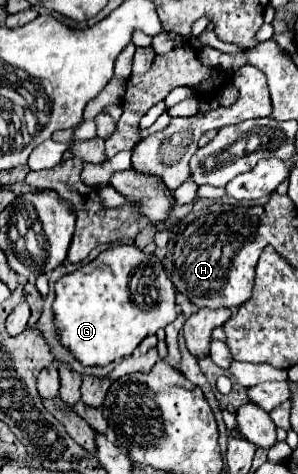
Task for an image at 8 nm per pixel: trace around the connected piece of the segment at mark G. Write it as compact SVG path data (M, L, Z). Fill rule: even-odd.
M135 245L101 251L91 263L63 275L55 283L55 295L53 313L61 343L87 367L131 355L147 335L157 333L177 317L175 287L163 263Z

